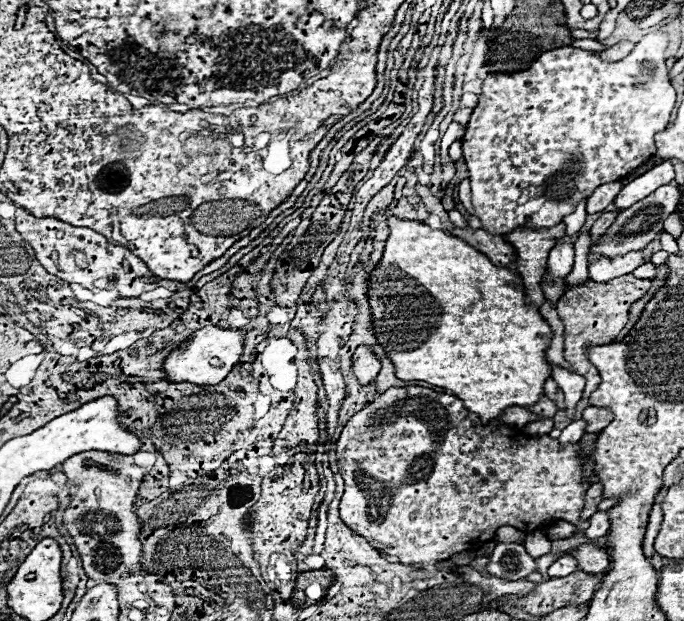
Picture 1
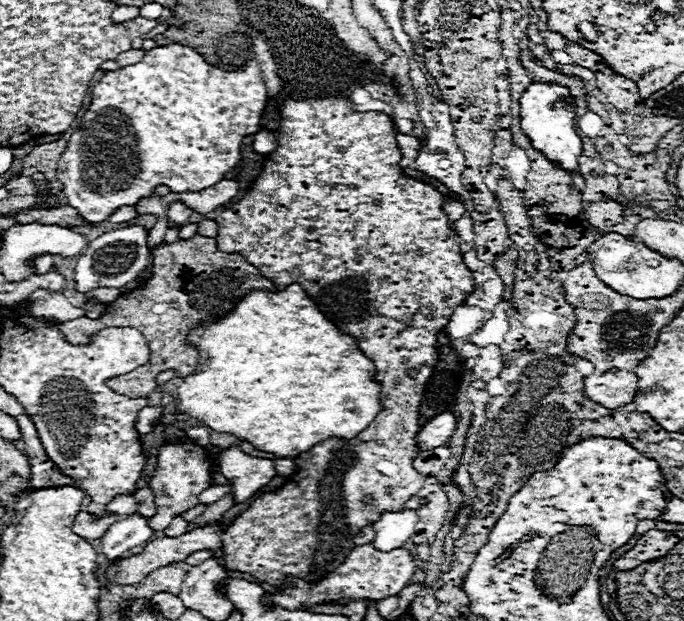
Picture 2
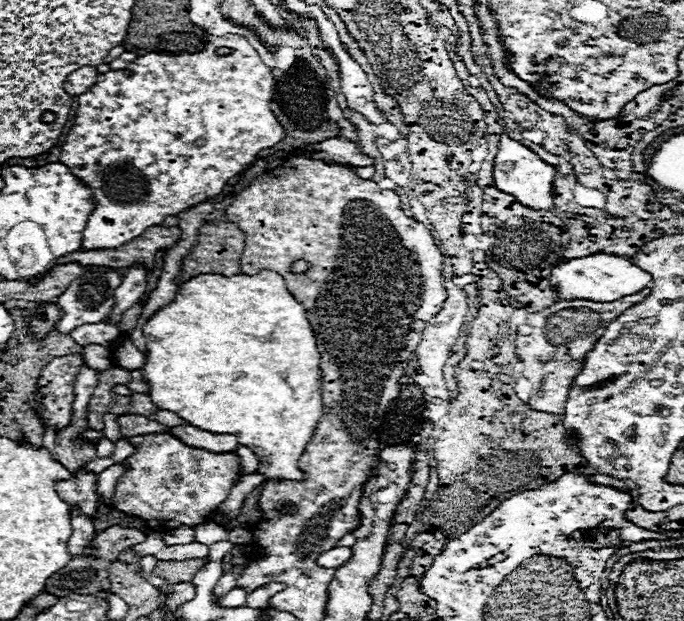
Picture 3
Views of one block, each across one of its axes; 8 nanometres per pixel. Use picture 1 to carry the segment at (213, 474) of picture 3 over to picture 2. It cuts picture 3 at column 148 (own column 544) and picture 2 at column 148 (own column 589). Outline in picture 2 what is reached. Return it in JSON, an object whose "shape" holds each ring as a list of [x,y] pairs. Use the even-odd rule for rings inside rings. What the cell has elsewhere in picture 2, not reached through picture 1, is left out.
{"shape":[[[191,441],[167,444],[158,450],[156,470],[148,484],[148,488],[154,492],[154,504],[156,504],[156,514],[150,518],[152,530],[168,528],[168,524],[172,522],[174,516],[180,516],[182,512],[186,512],[198,504],[200,492],[212,486],[210,468],[212,468],[212,464],[206,456],[204,448]]]}

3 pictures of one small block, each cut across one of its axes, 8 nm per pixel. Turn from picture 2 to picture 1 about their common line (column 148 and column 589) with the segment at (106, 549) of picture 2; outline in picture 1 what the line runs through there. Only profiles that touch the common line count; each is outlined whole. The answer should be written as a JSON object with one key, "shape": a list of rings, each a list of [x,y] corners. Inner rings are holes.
{"shape":[[[606,510],[602,512],[596,512],[592,518],[590,518],[590,528],[586,530],[586,536],[590,540],[596,540],[600,536],[606,536],[610,530],[610,516]]]}

